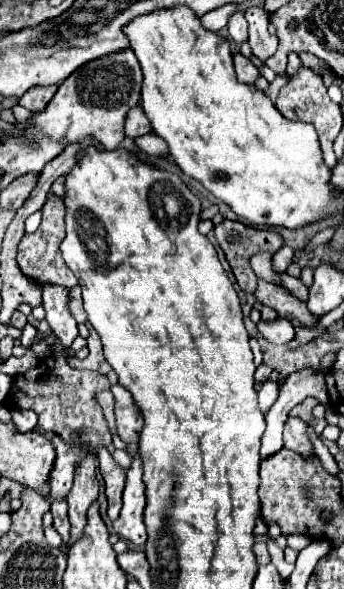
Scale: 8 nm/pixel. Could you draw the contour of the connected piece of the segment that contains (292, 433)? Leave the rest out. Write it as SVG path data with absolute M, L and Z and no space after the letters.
M288 418L284 426L284 448L294 450L304 458L314 458L314 446L306 436L306 424L300 418Z

